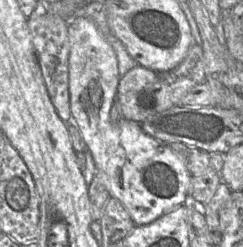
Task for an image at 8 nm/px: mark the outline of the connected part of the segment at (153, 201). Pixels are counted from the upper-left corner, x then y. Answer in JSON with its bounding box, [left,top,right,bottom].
[68,16,194,225]

